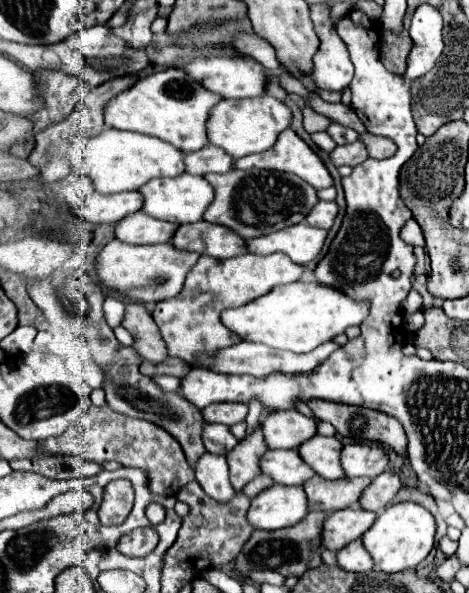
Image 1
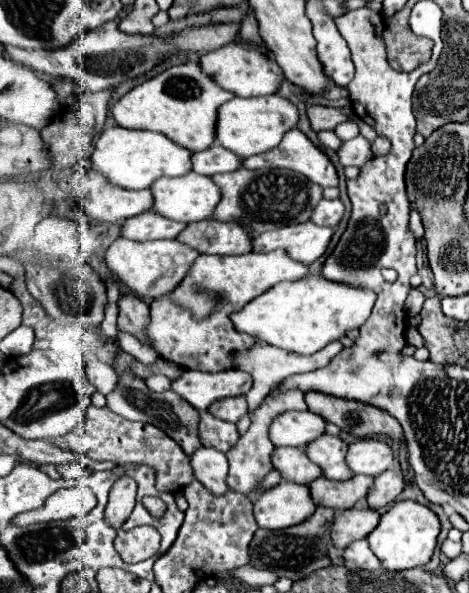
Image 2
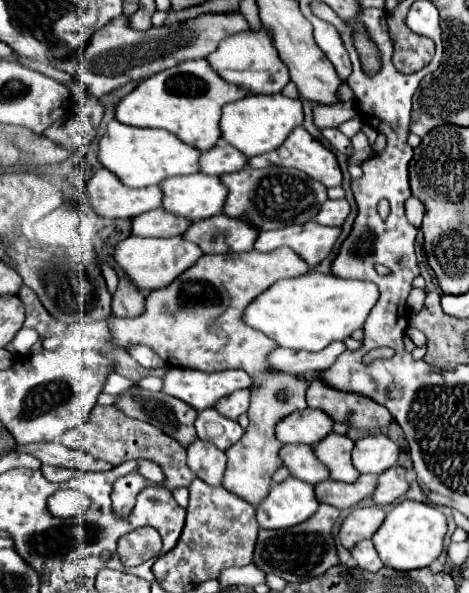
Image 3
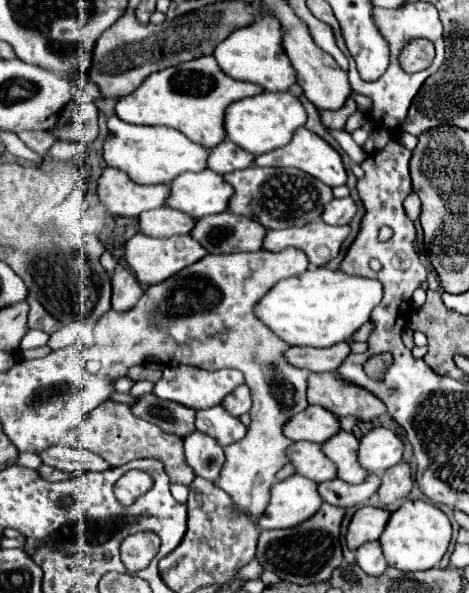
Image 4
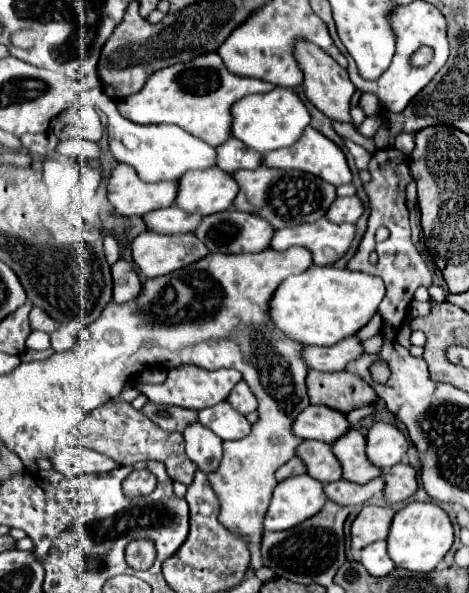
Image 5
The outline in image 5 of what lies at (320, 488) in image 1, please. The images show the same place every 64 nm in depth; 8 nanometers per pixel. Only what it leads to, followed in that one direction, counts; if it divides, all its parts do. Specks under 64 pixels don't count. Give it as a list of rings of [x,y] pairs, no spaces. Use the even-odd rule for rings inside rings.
[[[376,478],[368,484],[356,484],[350,480],[338,480],[324,486],[324,492],[330,500],[336,500],[344,506],[356,506],[366,504],[374,494],[384,490],[384,478]]]

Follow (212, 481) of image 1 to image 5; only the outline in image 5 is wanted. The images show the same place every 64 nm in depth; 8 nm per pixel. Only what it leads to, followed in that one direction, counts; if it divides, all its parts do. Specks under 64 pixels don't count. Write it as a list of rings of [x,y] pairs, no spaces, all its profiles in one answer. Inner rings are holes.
[[[194,422],[184,430],[184,440],[186,454],[202,472],[208,474],[218,468],[222,456],[222,440],[210,428]]]

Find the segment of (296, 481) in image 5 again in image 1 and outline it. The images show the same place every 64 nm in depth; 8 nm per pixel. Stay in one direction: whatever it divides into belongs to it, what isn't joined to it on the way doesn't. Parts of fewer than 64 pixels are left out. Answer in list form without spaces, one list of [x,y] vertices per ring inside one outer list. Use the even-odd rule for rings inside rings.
[[[274,484],[252,498],[248,520],[260,530],[278,530],[294,526],[308,514],[308,498],[302,486]]]

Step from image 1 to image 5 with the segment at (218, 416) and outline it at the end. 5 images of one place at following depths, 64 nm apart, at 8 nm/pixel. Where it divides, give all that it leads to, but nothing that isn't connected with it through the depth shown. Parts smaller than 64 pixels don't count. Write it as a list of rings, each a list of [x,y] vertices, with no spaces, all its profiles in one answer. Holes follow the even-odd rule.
[[[240,380],[234,390],[230,392],[228,396],[228,402],[242,414],[248,414],[248,412],[254,412],[258,408],[258,400],[256,396],[252,394],[252,390],[248,388],[248,384],[244,380]]]

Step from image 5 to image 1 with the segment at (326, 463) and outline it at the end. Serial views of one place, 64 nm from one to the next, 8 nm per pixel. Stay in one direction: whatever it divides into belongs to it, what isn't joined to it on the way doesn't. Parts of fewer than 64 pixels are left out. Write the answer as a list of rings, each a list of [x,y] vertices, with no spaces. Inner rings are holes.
[[[268,450],[262,458],[262,472],[272,476],[276,484],[298,486],[316,472],[300,458],[298,450]]]

